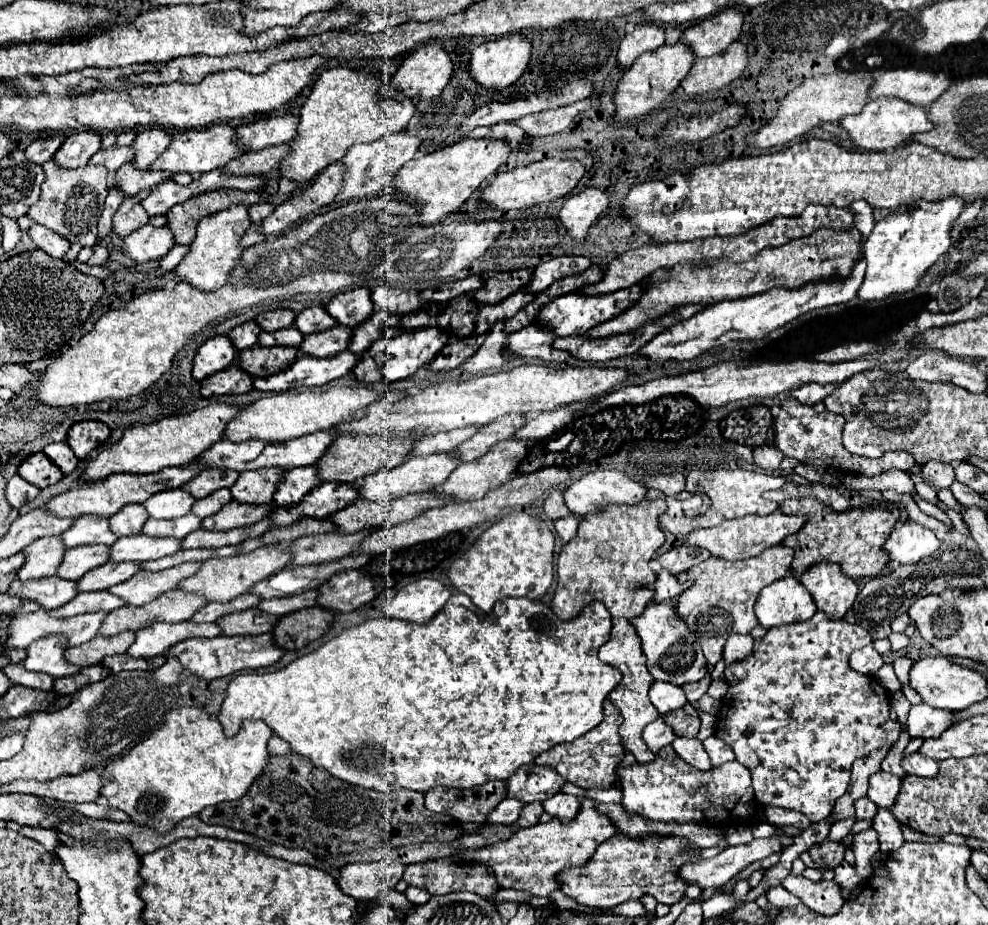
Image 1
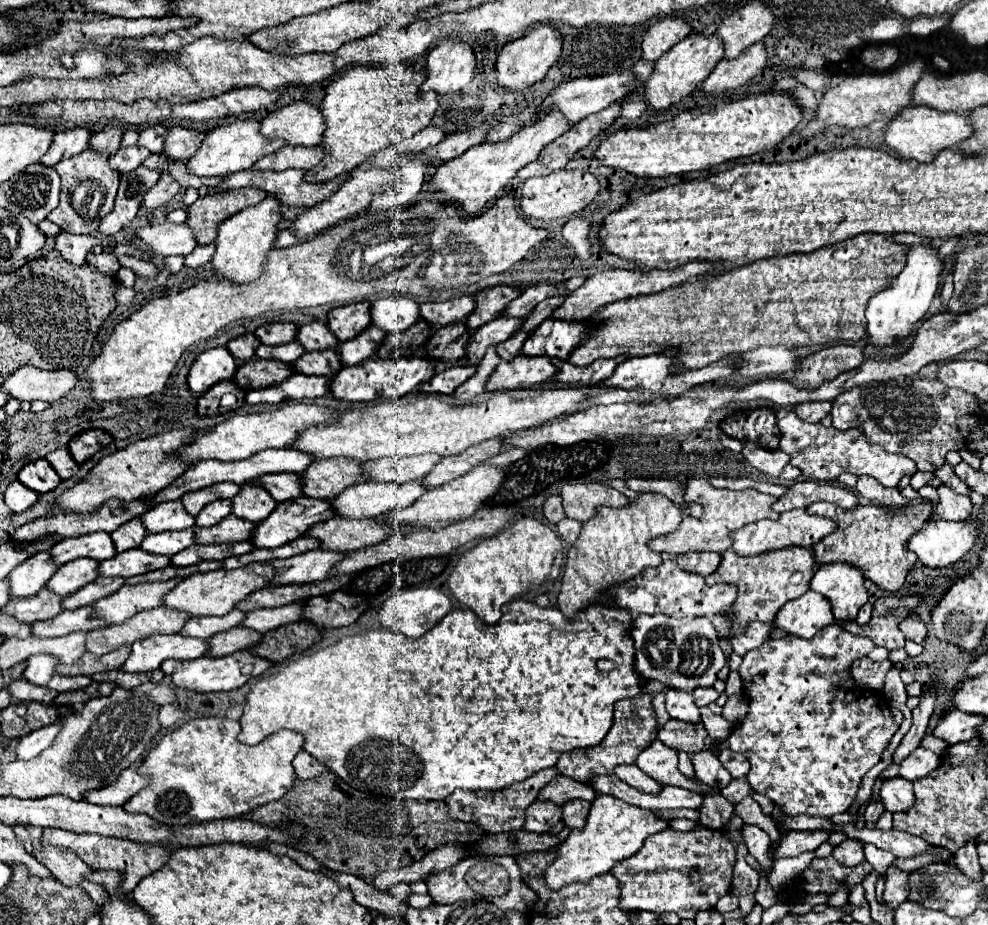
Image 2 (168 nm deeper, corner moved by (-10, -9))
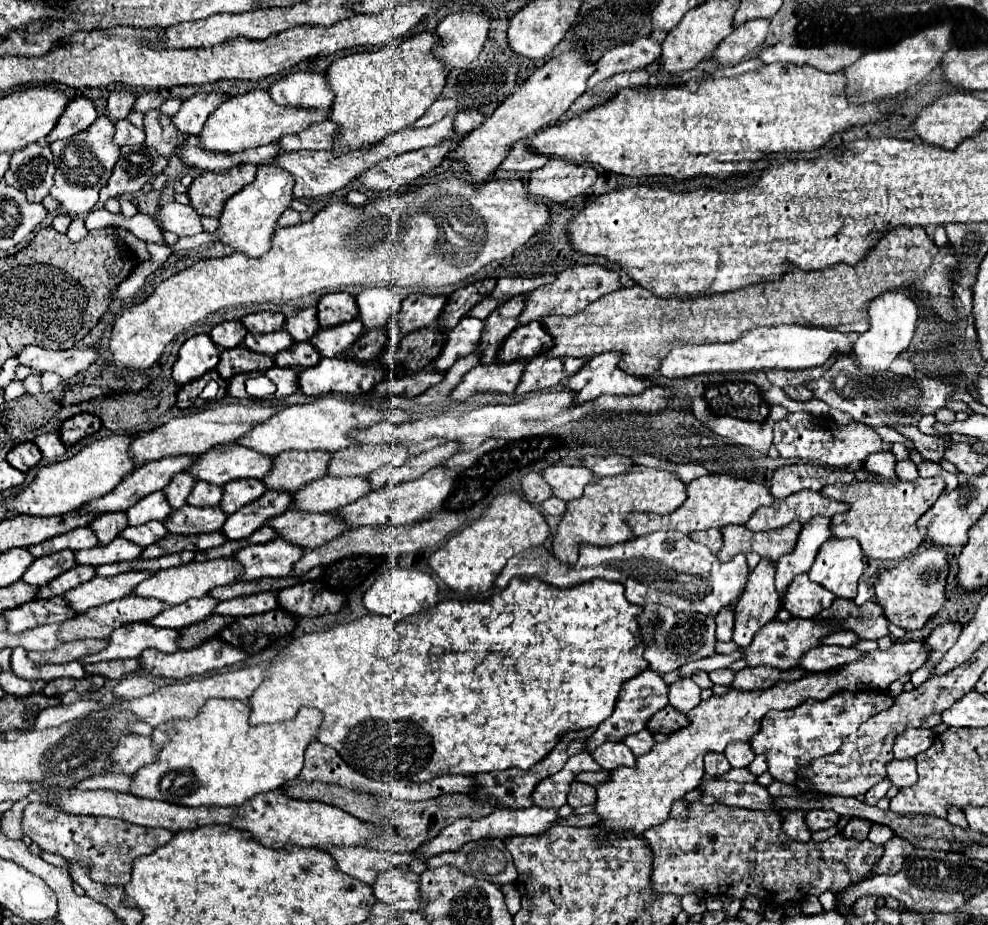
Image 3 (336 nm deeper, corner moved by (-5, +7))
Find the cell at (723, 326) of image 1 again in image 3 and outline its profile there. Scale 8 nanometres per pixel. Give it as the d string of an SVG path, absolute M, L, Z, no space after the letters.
M605 352L591 358L579 372L567 380L567 390L575 394L573 406L595 400L601 394L641 394L655 384L645 378L629 376L617 368L619 352Z

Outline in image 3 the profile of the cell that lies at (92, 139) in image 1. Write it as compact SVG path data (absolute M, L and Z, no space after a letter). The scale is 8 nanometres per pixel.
M115 90L115 92L111 92L109 102L107 102L107 116L113 122L121 120L121 118L127 118L127 114L131 112L131 108L135 104L135 98L137 98L137 94L133 94L129 90Z

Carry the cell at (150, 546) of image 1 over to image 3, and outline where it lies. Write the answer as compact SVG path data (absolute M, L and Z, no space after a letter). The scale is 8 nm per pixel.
M115 538L107 546L95 546L91 550L77 550L75 560L77 564L87 564L87 566L101 566L101 564L113 564L113 562L123 562L123 560L135 560L143 552L141 546L125 540L125 538Z

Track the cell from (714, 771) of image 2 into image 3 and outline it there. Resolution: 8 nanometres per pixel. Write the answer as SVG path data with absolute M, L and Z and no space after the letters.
M707 754L705 756L705 774L707 778L719 778L731 770L731 764L727 762L725 754Z

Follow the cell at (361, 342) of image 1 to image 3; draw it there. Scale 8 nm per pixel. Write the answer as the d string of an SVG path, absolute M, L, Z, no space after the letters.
M351 320L333 328L321 328L309 342L317 348L317 352L325 358L335 358L343 354L359 336L363 334L361 320Z

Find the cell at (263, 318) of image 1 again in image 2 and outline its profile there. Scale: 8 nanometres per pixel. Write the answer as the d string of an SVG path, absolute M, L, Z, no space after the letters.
M274 322L274 324L260 326L254 334L258 336L262 344L280 346L280 344L288 344L296 340L296 332L298 332L298 326L292 322Z

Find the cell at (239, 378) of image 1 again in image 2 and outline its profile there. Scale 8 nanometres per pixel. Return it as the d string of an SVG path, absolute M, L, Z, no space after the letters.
M222 380L222 382L214 384L206 394L202 394L202 396L198 398L198 414L200 414L200 416L216 416L216 414L220 412L220 398L222 398L224 394L228 394L228 392L232 392L232 394L238 396L238 404L236 404L236 406L242 406L242 404L246 402L246 400L244 400L246 392L244 392L242 388L238 388L232 380Z

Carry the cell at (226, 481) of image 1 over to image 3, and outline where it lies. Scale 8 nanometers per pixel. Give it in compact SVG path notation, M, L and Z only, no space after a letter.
M179 472L179 474L173 476L173 480L163 490L163 494L167 496L167 502L171 504L173 510L177 510L177 508L181 508L185 504L193 484L195 484L195 478L191 474L187 474L187 472Z

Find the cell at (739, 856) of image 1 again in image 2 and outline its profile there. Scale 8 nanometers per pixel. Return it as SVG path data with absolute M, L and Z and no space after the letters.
M792 830L786 832L780 840L780 844L770 852L772 860L788 858L788 856L800 856L802 852L816 850L820 844L828 840L828 832L820 830Z

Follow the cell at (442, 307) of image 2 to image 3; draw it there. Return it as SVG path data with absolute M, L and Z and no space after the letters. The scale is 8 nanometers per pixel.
M409 294L399 312L388 325L388 344L397 346L405 334L415 332L419 328L433 328L437 324L437 316L445 306L445 296L425 296L425 294Z

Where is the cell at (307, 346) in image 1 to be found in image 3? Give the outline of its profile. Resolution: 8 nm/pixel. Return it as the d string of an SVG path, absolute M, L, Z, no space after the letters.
M295 342L291 348L279 352L273 360L279 368L311 368L321 360L321 356L309 342Z

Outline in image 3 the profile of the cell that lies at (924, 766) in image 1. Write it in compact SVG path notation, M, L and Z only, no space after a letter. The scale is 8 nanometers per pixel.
M907 728L897 734L893 744L895 758L913 758L919 752L925 752L935 740L935 732L927 728Z

